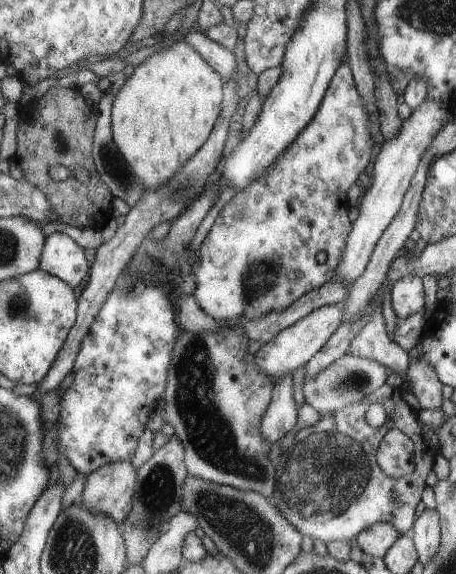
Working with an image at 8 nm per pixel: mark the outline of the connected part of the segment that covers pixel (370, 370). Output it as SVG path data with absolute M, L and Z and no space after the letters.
M342 355L328 367L320 369L312 379L304 381L302 385L302 393L304 402L314 408L318 414L327 413L332 409L340 409L348 403L358 403L360 399L364 399L368 393L372 393L376 387L385 384L386 367L376 363L376 361L368 361L365 358L352 357L352 355Z

